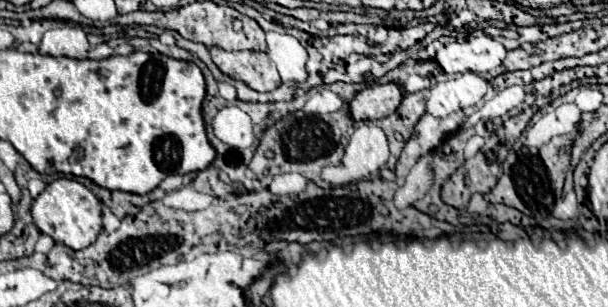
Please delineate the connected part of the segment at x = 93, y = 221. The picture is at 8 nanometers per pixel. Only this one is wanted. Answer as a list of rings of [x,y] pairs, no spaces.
[[[59,178],[59,180],[47,184],[45,192],[41,192],[33,200],[31,214],[33,214],[37,228],[43,234],[51,236],[55,242],[61,242],[73,250],[83,250],[89,244],[93,244],[103,228],[99,198],[81,182],[69,180],[69,178]]]

